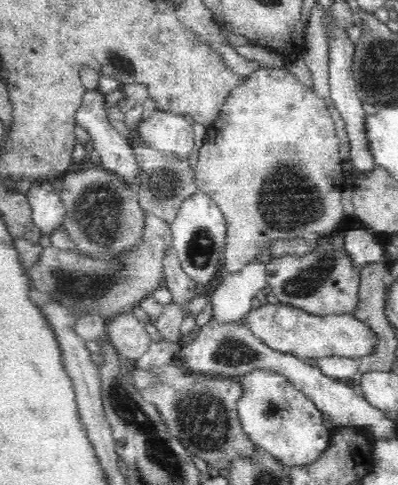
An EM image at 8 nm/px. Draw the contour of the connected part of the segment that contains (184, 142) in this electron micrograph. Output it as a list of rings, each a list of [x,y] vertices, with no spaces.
[[[156,109],[146,120],[142,120],[138,124],[138,132],[144,143],[158,151],[173,153],[179,160],[188,160],[190,151],[195,146],[195,134],[193,124],[186,121],[184,116]]]

